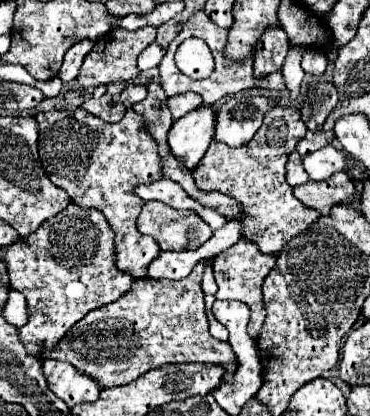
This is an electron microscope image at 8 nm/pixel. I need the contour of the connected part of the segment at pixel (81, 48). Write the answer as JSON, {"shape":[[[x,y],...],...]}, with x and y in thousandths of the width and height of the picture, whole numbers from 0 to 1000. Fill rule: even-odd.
{"shape":[[[222,96],[222,101],[205,101],[205,111],[195,111],[178,135],[173,135],[173,149],[168,149],[168,163],[157,173],[157,188],[168,197],[189,197],[211,183],[211,168],[222,159],[222,144],[227,135],[249,120],[249,101],[243,96]]]}

